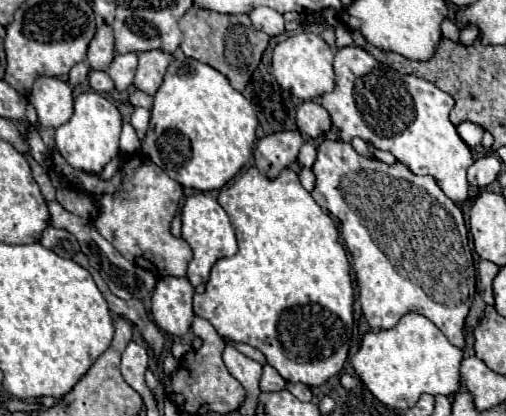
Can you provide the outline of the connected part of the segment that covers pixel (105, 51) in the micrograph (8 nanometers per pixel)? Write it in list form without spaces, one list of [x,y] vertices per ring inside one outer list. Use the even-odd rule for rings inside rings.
[[[99,20],[97,24],[97,34],[93,36],[93,42],[89,44],[87,50],[87,60],[93,70],[107,70],[111,60],[115,58],[115,38],[113,38],[113,28],[105,22]]]

